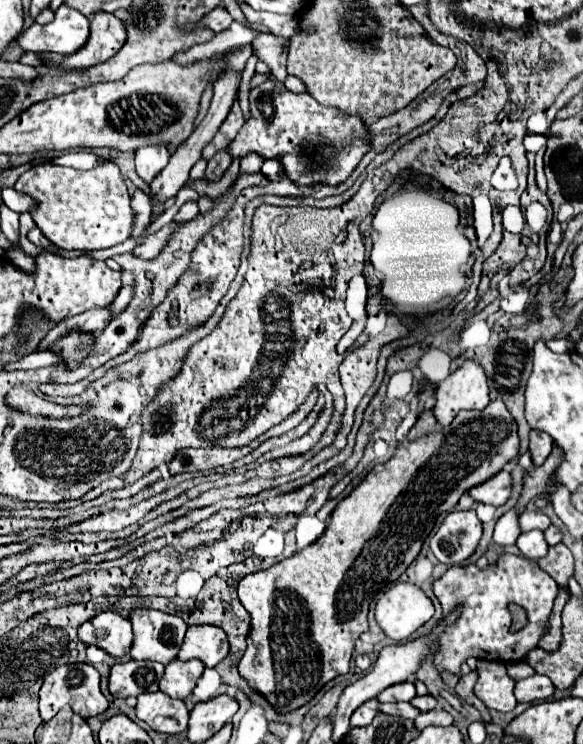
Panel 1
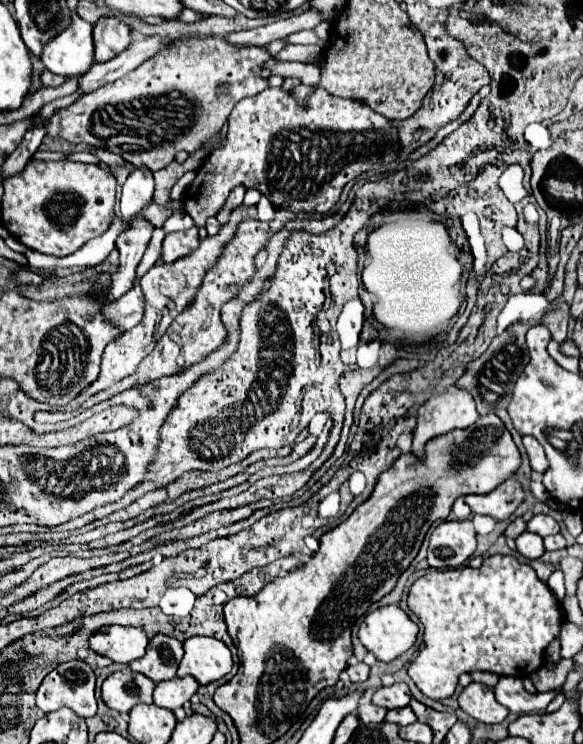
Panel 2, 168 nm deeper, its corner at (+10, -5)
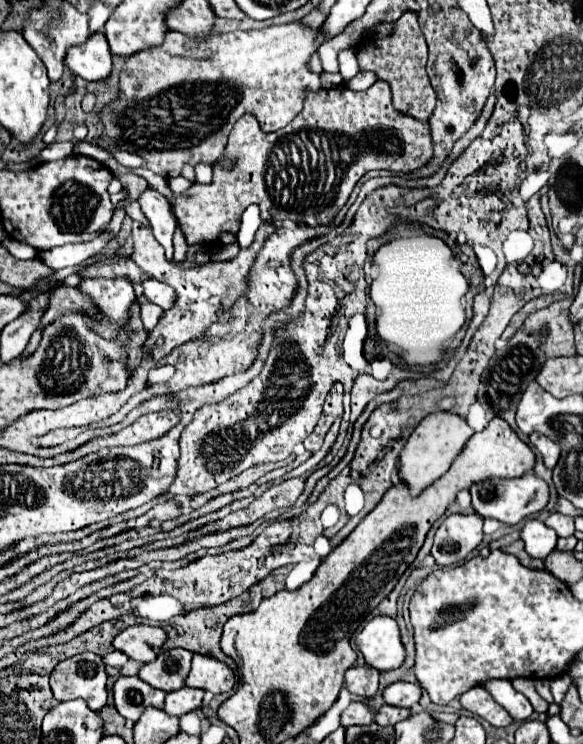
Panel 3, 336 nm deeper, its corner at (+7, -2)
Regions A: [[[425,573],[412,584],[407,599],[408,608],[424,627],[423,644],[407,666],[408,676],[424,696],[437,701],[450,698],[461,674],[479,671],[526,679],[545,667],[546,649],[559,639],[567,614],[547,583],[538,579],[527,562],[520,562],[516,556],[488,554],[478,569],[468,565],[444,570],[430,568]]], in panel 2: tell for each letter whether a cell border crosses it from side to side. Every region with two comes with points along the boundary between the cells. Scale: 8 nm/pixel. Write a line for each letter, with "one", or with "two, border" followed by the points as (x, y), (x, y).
A: one

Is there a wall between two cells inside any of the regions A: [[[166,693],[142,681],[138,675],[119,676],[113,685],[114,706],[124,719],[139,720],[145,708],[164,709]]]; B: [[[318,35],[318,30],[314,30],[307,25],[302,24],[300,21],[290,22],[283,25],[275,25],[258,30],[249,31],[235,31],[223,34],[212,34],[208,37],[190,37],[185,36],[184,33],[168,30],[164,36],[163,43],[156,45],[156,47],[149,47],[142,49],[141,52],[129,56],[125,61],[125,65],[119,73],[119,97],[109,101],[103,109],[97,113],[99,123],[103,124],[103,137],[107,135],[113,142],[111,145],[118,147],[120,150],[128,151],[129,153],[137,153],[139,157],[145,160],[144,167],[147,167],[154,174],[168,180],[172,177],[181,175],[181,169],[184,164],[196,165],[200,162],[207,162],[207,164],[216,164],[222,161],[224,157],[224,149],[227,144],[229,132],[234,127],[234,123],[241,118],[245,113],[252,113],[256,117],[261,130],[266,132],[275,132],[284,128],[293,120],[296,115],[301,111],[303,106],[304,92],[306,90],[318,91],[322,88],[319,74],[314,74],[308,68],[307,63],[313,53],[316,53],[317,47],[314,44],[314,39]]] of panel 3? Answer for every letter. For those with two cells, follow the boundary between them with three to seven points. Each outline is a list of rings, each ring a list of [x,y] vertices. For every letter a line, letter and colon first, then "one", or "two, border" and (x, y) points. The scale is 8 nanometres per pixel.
A: one
B: one

